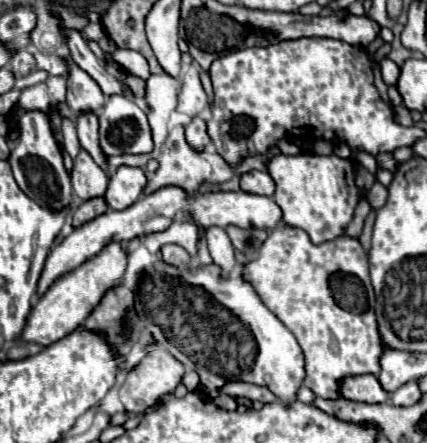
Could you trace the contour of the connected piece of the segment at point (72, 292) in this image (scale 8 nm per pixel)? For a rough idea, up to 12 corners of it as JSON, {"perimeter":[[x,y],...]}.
{"perimeter":[[109,243],[49,287],[25,341],[47,345],[83,325],[123,283],[129,255]]}

